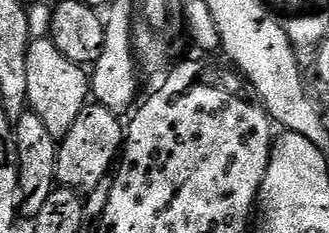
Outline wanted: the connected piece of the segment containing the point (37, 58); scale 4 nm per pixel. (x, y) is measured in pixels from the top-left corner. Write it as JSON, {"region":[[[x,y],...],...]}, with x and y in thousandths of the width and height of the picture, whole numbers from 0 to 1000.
{"region":[[[103,163],[82,206],[82,412],[85,468],[131,515],[143,567],[176,601],[216,567],[216,532],[252,481],[252,464],[277,421],[277,335],[249,288],[231,283],[146,163]]]}

